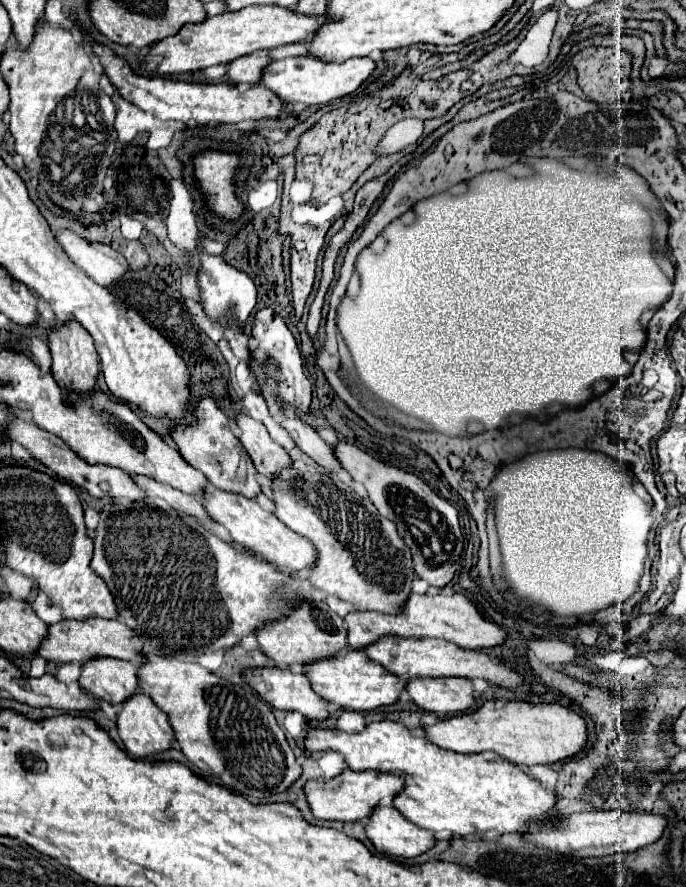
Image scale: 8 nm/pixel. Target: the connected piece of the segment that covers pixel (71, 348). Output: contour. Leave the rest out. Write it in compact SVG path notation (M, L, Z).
M68 320L68 324L56 322L56 326L48 332L48 344L52 352L52 372L60 386L72 386L76 392L86 392L96 384L100 362L94 340L88 336L88 332L84 332L84 328L76 324L76 320Z

